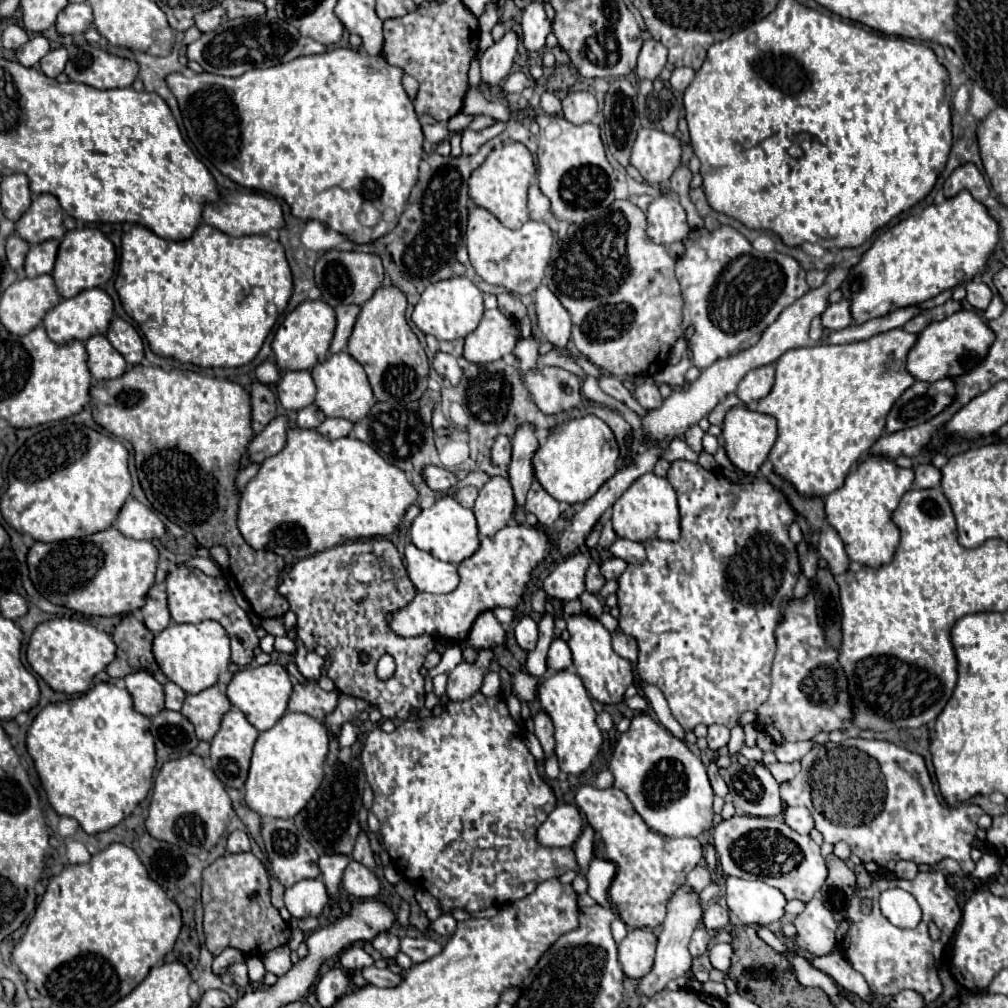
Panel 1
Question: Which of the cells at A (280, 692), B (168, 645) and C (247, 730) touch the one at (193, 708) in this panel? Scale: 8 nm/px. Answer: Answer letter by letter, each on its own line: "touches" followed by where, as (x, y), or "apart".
A: touches (227, 697)
B: touches (201, 689)
C: touches (220, 722)

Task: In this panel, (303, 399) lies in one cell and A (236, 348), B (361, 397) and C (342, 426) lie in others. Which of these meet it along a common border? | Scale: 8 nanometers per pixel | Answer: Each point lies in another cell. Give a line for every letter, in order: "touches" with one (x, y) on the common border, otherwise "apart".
A: apart
B: touches (314, 385)
C: apart

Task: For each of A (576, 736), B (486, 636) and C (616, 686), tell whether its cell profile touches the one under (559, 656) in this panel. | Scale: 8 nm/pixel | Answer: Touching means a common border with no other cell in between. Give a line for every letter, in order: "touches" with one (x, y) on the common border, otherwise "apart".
A: touches (560, 670)
B: apart
C: touches (571, 654)

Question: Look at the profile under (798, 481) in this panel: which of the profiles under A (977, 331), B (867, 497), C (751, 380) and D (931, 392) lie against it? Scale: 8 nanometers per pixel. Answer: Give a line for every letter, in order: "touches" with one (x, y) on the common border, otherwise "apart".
A: touches (906, 358)
B: touches (847, 475)
C: touches (771, 387)
D: touches (893, 404)

